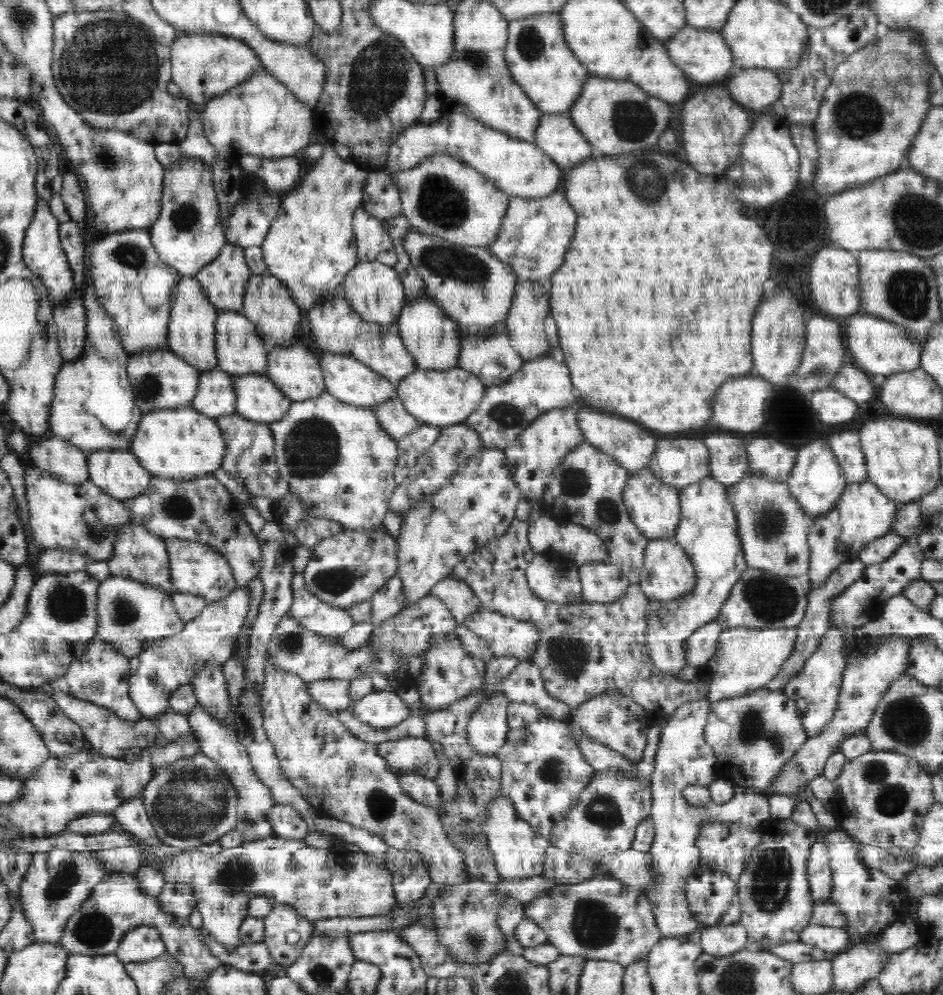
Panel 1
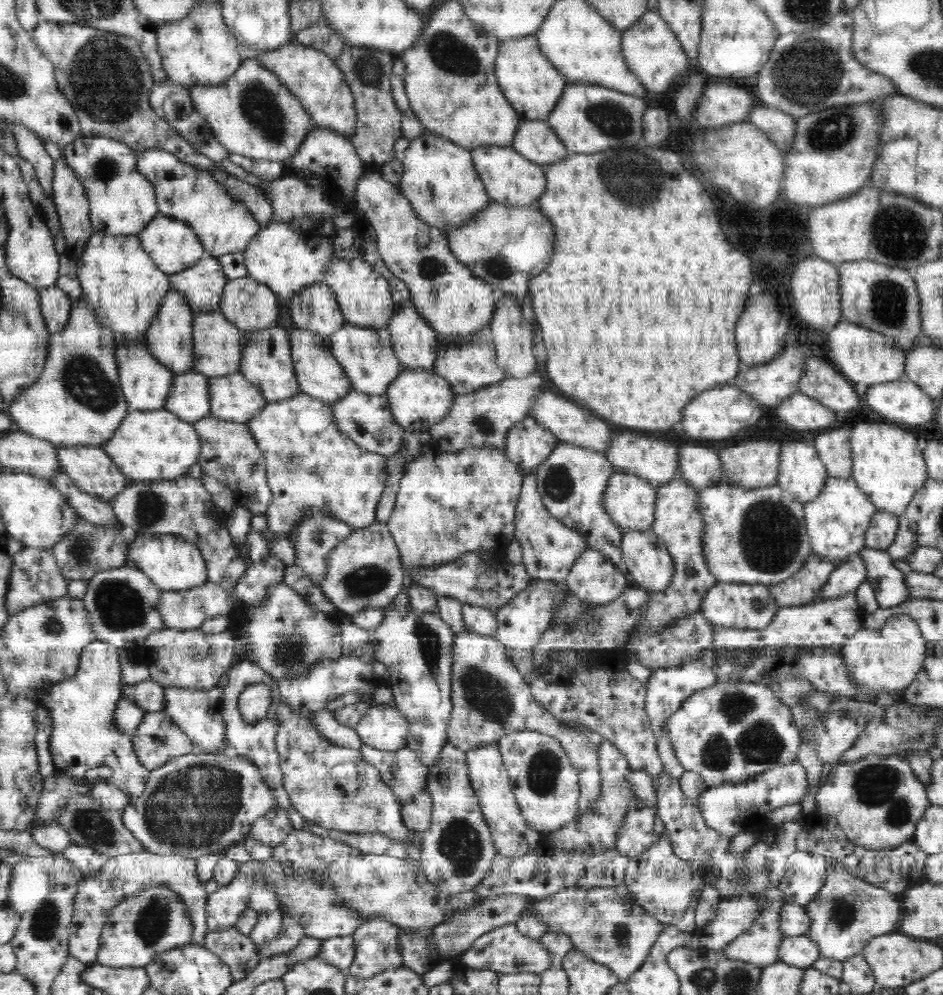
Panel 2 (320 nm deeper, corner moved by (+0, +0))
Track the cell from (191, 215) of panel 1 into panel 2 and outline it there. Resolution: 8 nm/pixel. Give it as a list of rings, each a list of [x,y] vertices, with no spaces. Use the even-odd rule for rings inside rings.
[[[156,215],[137,237],[141,247],[152,257],[153,263],[170,276],[196,264],[206,254],[203,244],[189,223],[170,216]]]

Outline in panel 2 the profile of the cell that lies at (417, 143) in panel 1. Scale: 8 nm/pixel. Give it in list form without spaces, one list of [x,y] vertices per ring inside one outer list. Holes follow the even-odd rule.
[[[480,146],[471,151],[471,157],[474,168],[492,201],[513,207],[524,207],[536,204],[539,196],[546,192],[545,167],[524,158],[512,146]]]

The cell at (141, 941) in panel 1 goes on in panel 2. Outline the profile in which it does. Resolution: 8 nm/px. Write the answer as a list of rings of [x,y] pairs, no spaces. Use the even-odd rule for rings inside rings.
[[[150,887],[128,895],[106,917],[96,960],[104,966],[145,967],[161,952],[192,943],[192,919],[188,909],[168,887]]]

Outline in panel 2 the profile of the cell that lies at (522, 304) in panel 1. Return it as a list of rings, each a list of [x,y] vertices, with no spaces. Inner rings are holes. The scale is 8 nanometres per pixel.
[[[509,293],[498,295],[494,316],[490,321],[494,337],[495,361],[506,377],[524,378],[536,371],[537,358],[534,356],[534,328],[530,320],[524,320],[520,308],[521,300]]]

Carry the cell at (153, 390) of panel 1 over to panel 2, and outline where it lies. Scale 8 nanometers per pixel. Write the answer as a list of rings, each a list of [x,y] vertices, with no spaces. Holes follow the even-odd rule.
[[[115,332],[116,358],[120,388],[125,396],[130,411],[149,411],[162,409],[175,373],[160,364],[143,343],[142,338],[122,335]]]

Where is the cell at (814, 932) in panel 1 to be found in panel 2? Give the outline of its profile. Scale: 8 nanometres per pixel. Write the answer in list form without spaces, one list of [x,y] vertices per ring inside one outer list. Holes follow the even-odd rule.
[[[807,934],[802,936],[785,936],[777,952],[778,961],[802,969],[812,967],[812,964],[819,957],[818,945],[812,942]]]

